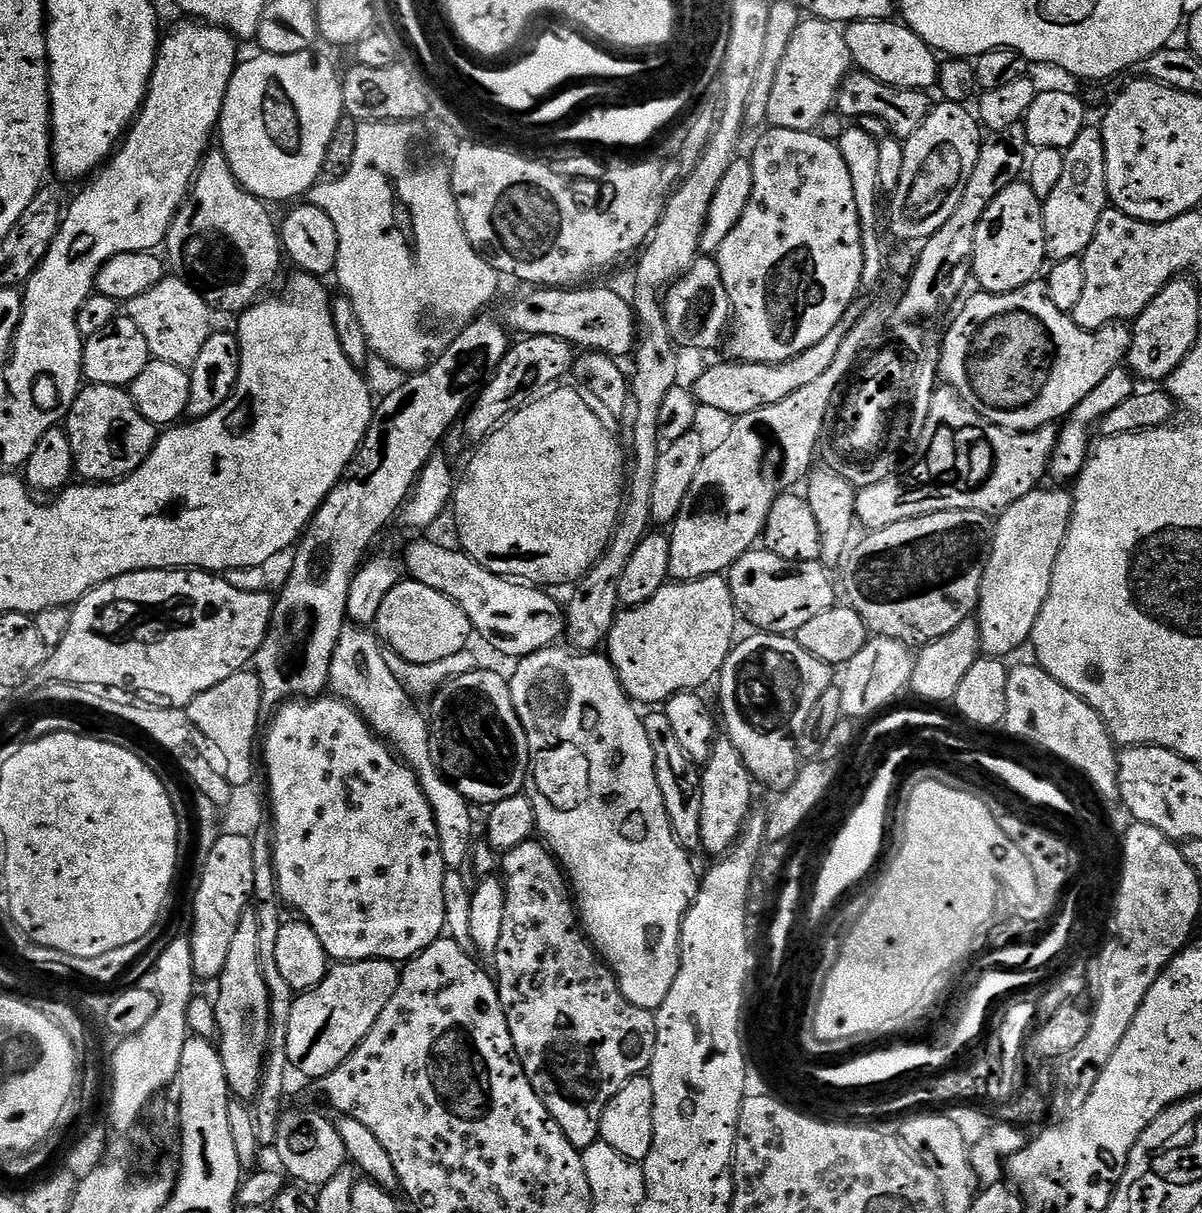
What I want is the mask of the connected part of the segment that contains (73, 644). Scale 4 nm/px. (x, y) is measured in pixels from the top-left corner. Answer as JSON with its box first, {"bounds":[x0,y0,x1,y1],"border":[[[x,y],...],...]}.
{"bounds":[30,568,276,709],"border":[[[159,568],[158,570],[142,570],[141,572],[131,572],[130,574],[122,574],[118,578],[114,578],[110,582],[105,584],[100,584],[94,590],[90,590],[82,599],[77,600],[74,607],[72,608],[72,617],[70,618],[70,631],[67,632],[66,638],[62,638],[60,644],[55,645],[49,651],[46,662],[42,666],[38,666],[38,670],[32,676],[30,681],[31,687],[33,689],[44,688],[47,684],[78,684],[81,686],[87,686],[87,684],[97,684],[98,689],[106,690],[102,688],[129,688],[132,692],[149,692],[152,696],[161,696],[161,701],[167,702],[169,705],[187,709],[190,702],[194,702],[194,698],[198,698],[198,694],[202,694],[206,690],[210,690],[214,686],[218,686],[218,682],[226,682],[226,678],[230,678],[234,674],[245,671],[255,661],[256,652],[262,646],[262,642],[266,638],[269,628],[272,626],[272,612],[276,608],[276,601],[274,599],[273,593],[262,592],[262,593],[246,593],[243,590],[238,589],[237,586],[230,585],[226,580],[224,580],[223,575],[217,574],[215,572],[202,572],[198,568]]]}

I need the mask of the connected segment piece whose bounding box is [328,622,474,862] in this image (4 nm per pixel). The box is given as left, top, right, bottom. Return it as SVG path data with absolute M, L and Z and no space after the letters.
M351 622L345 623L342 634L338 638L338 646L334 650L334 658L330 662L331 695L337 700L345 700L351 708L355 708L373 732L416 773L420 780L420 788L426 794L430 806L434 810L434 818L440 835L440 848L444 852L445 861L460 860L472 851L473 805L456 785L440 773L439 764L435 764L430 754L430 720L420 713L418 705L412 701L413 693L396 677L396 668L386 666L385 649L375 631Z

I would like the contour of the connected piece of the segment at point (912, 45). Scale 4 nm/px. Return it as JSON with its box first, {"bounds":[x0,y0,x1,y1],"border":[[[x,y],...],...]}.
{"bounds":[842,20,941,89],"border":[[[857,20],[847,25],[842,35],[850,48],[853,65],[865,76],[873,76],[878,82],[895,88],[935,89],[941,66],[937,53],[913,28],[899,27],[895,28],[888,20]]]}

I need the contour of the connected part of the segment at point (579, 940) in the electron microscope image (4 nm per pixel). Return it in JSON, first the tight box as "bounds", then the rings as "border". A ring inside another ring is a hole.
{"bounds":[494,839,656,1150],"border":[[[530,839],[522,846],[514,846],[514,850],[503,853],[502,879],[506,890],[506,919],[502,921],[502,939],[498,941],[498,950],[494,957],[496,963],[494,976],[498,981],[506,1022],[510,1026],[510,1038],[514,1042],[516,1058],[530,1078],[530,1086],[534,1086],[538,1098],[542,1098],[546,1110],[554,1118],[554,1122],[558,1122],[562,1134],[566,1134],[566,1138],[574,1147],[583,1150],[600,1139],[600,1119],[610,1098],[614,1098],[614,1094],[618,1094],[618,1090],[622,1090],[622,1086],[626,1086],[630,1078],[645,1075],[651,1069],[656,1045],[656,1017],[649,1009],[631,1004],[622,994],[616,973],[604,963],[600,953],[592,947],[588,937],[584,935],[583,927],[578,923],[578,909],[574,903],[574,893],[569,881],[564,875],[563,868],[556,863],[556,857],[543,843]]]}

